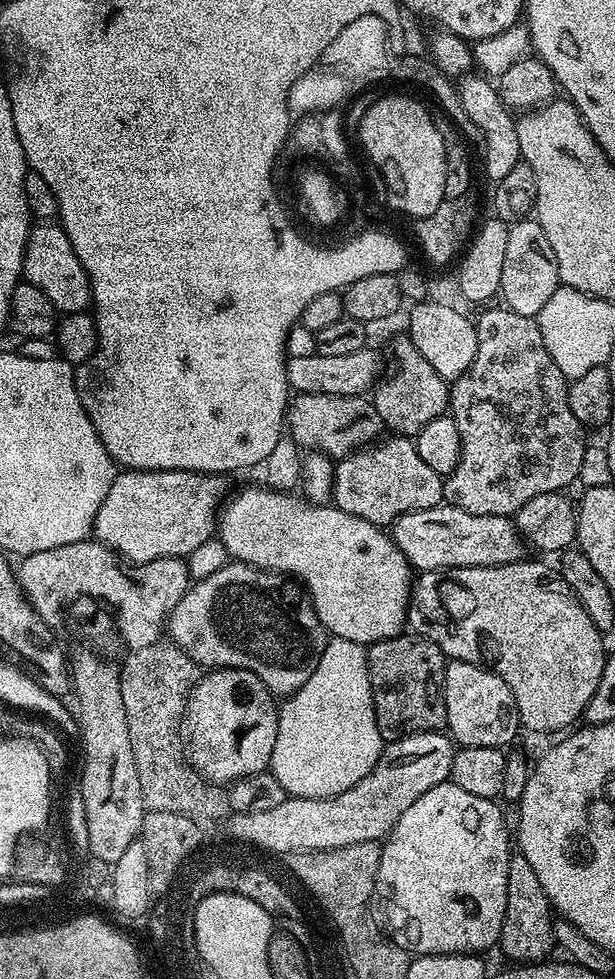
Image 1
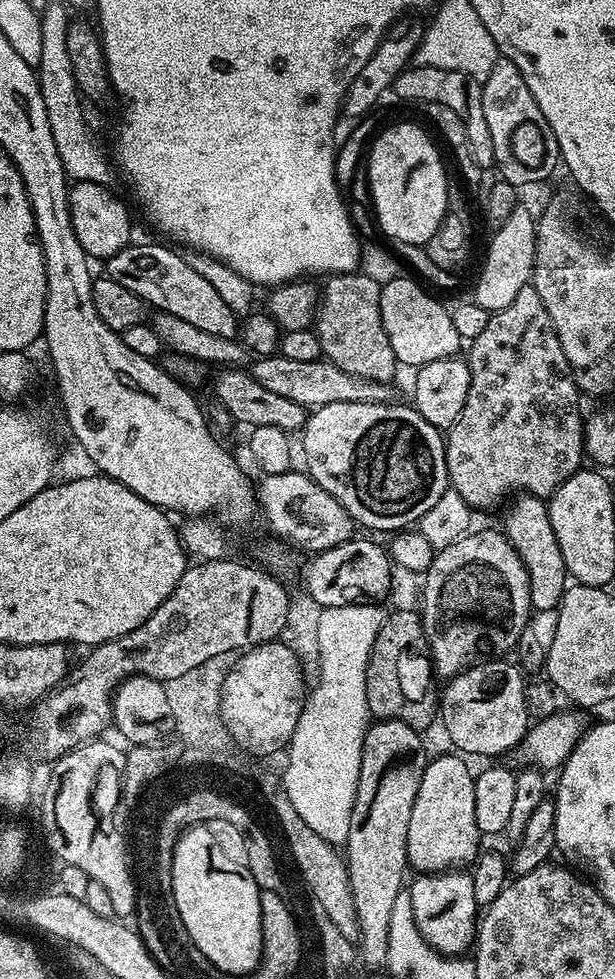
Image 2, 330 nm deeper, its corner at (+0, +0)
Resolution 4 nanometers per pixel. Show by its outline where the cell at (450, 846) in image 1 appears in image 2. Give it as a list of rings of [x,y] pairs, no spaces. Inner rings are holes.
[[[433,755],[429,759],[422,774],[422,786],[418,786],[418,798],[414,798],[414,810],[410,813],[410,830],[406,834],[408,863],[420,874],[471,865],[481,851],[482,834],[474,822],[474,772],[468,769],[467,759],[451,755]]]

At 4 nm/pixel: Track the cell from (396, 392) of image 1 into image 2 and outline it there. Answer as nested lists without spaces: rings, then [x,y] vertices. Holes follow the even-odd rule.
[[[360,270],[341,272],[327,277],[322,284],[322,299],[314,325],[320,339],[320,351],[334,366],[367,380],[391,381],[398,361],[386,338],[380,309],[381,284]]]

